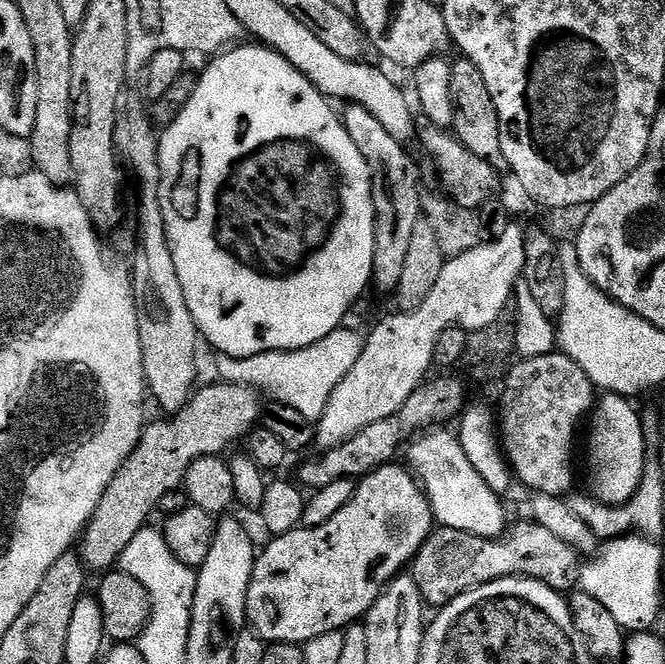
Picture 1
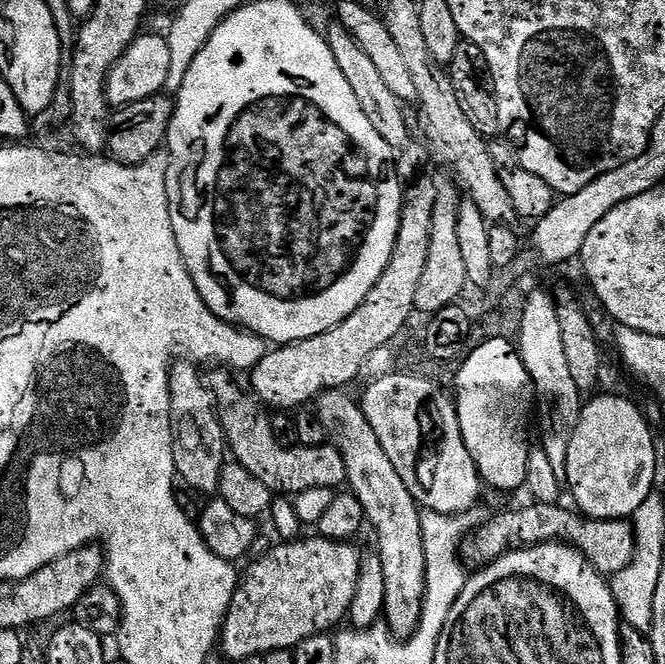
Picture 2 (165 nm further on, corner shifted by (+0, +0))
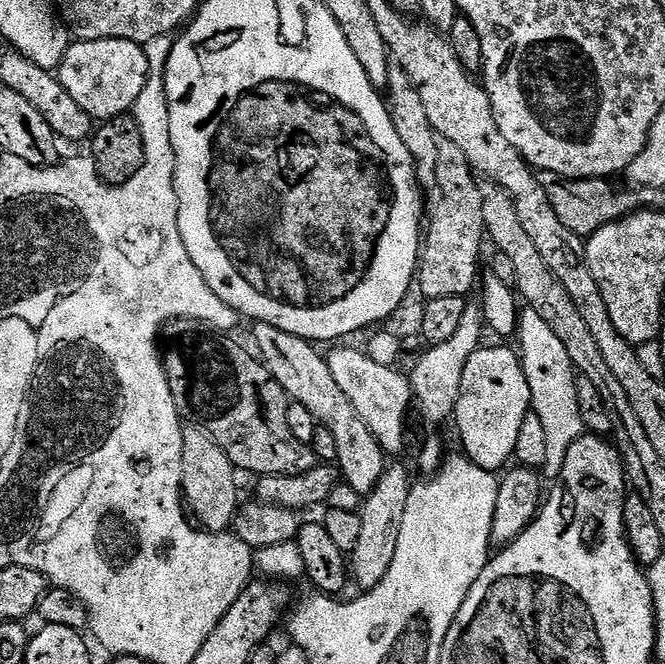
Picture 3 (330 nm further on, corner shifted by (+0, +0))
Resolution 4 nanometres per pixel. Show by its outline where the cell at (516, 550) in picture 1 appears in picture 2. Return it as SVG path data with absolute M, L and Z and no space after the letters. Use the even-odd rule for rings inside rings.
M532 502L529 505L529 508L520 508L517 512L500 512L489 524L481 523L469 532L460 541L461 564L472 570L479 570L488 567L507 552L559 542L577 548L592 563L594 570L605 578L616 576L622 570L626 570L626 566L630 566L636 549L636 535L627 519L594 520L571 507L563 508L563 503L560 502Z

